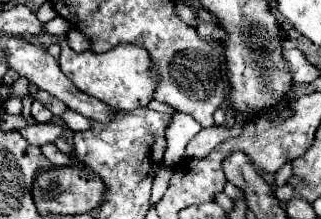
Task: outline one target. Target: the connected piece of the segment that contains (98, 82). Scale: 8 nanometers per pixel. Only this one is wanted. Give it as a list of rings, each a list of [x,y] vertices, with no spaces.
[[[65,39],[59,41],[61,45],[61,71],[71,79],[71,83],[83,91],[89,93],[91,97],[119,109],[119,111],[129,111],[147,105],[153,99],[153,89],[157,77],[151,71],[151,59],[149,53],[137,45],[119,45],[107,53],[91,53],[83,51],[77,53],[73,51]]]

